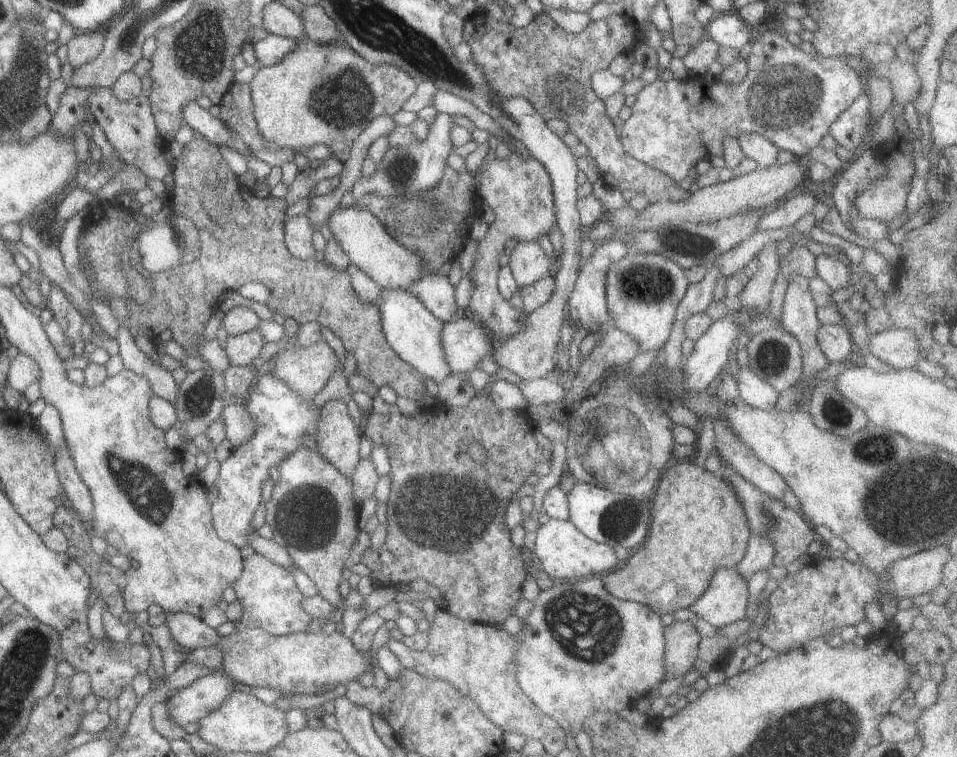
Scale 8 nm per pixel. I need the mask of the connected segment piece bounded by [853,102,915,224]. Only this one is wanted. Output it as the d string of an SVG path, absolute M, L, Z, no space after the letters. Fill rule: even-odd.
M893 102L889 106L888 111L891 112L895 133L891 136L891 140L884 144L870 145L875 158L885 167L883 176L875 179L867 188L864 188L853 201L858 216L864 219L875 219L884 223L889 223L893 218L902 218L905 206L905 197L907 196L909 181L914 174L914 164L912 161L912 150L914 147L914 136L907 128L903 120L903 108L895 105Z

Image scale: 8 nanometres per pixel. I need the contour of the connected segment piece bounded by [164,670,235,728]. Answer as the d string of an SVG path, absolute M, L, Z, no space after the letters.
M221 670L194 680L189 686L174 691L166 703L167 718L178 727L197 722L209 714L233 690L235 682Z

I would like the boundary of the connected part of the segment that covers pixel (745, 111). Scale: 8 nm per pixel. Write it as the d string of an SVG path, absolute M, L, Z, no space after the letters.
M767 25L765 27L759 27L755 29L753 33L753 40L751 41L751 48L746 62L746 73L743 80L738 85L731 85L729 83L721 82L719 79L708 79L707 75L695 76L687 78L685 80L677 81L675 79L662 81L659 78L653 82L641 87L636 94L636 99L633 102L631 108L631 115L628 119L623 121L621 129L618 133L618 139L621 143L622 149L626 155L633 157L635 160L664 172L669 178L672 178L675 182L687 176L689 168L696 164L696 162L709 160L711 156L720 156L722 154L722 140L725 137L737 138L740 134L745 133L757 133L763 135L771 144L774 144L778 149L788 150L795 156L795 158L803 159L806 152L818 144L819 140L823 138L823 135L828 131L829 125L859 96L865 93L861 84L861 79L853 71L851 65L845 63L845 59L841 57L822 57L819 55L811 55L801 51L798 47L791 45L785 34L781 32L779 28Z

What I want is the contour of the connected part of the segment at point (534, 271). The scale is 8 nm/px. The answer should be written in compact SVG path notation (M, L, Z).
M518 240L509 254L508 265L519 287L549 277L550 260L537 242Z

